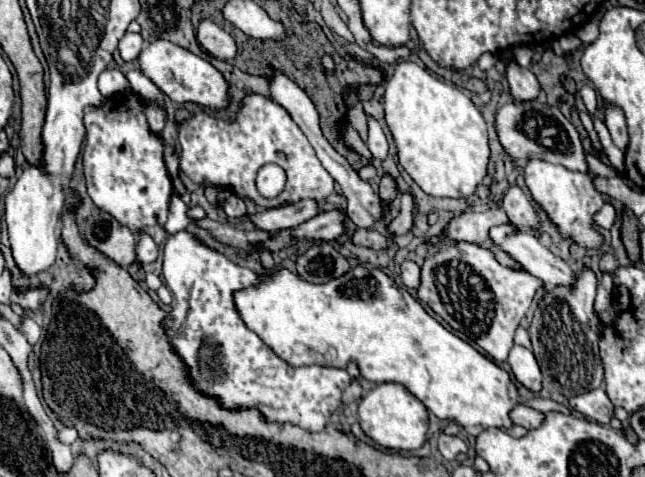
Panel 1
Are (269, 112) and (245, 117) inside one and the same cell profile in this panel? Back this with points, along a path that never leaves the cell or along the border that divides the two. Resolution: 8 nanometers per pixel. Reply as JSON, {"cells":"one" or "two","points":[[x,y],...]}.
{"cells":"one","points":[[270,121]]}

